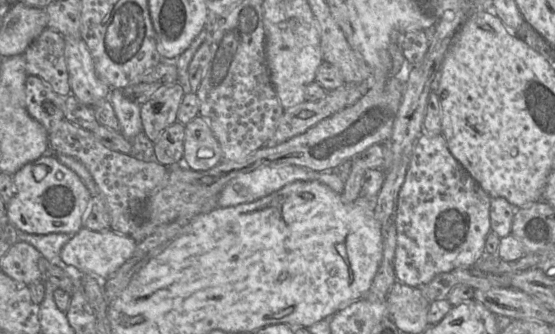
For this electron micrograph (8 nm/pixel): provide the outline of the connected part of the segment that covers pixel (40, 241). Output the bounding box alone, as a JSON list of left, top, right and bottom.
[16,229,74,270]

